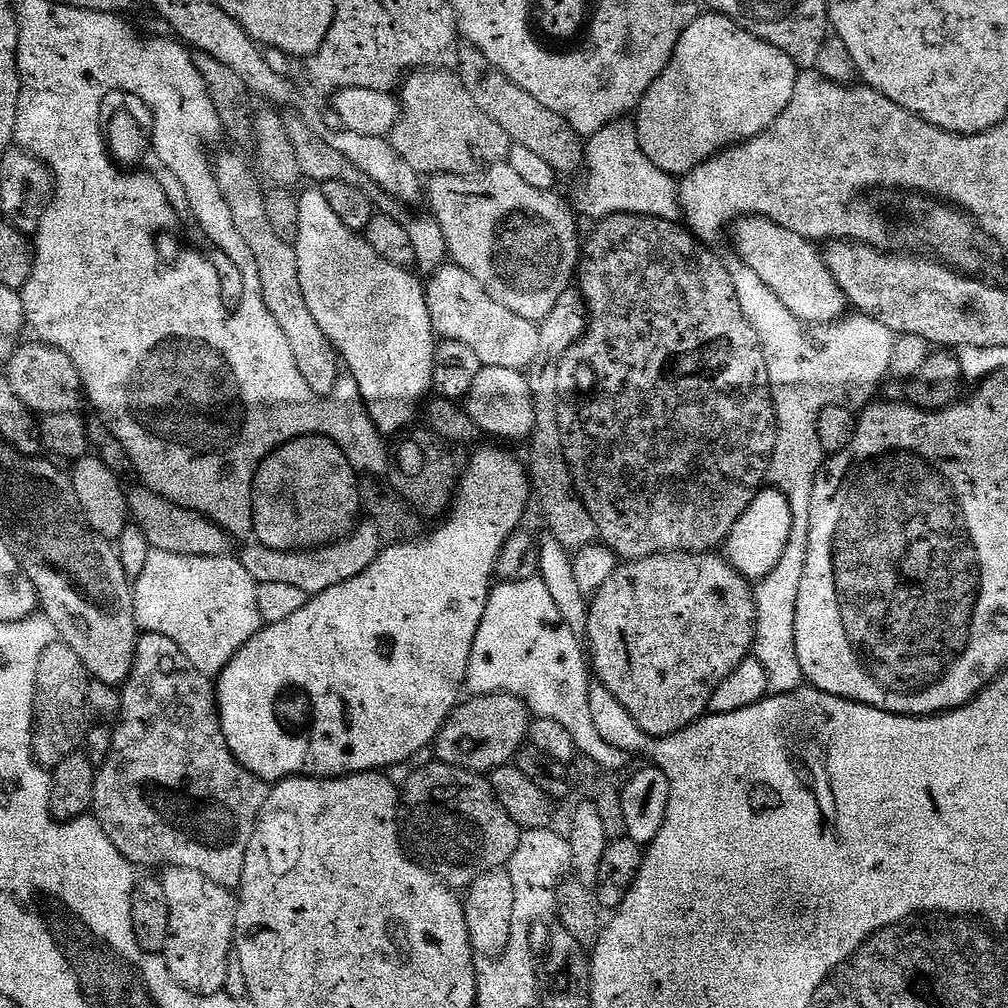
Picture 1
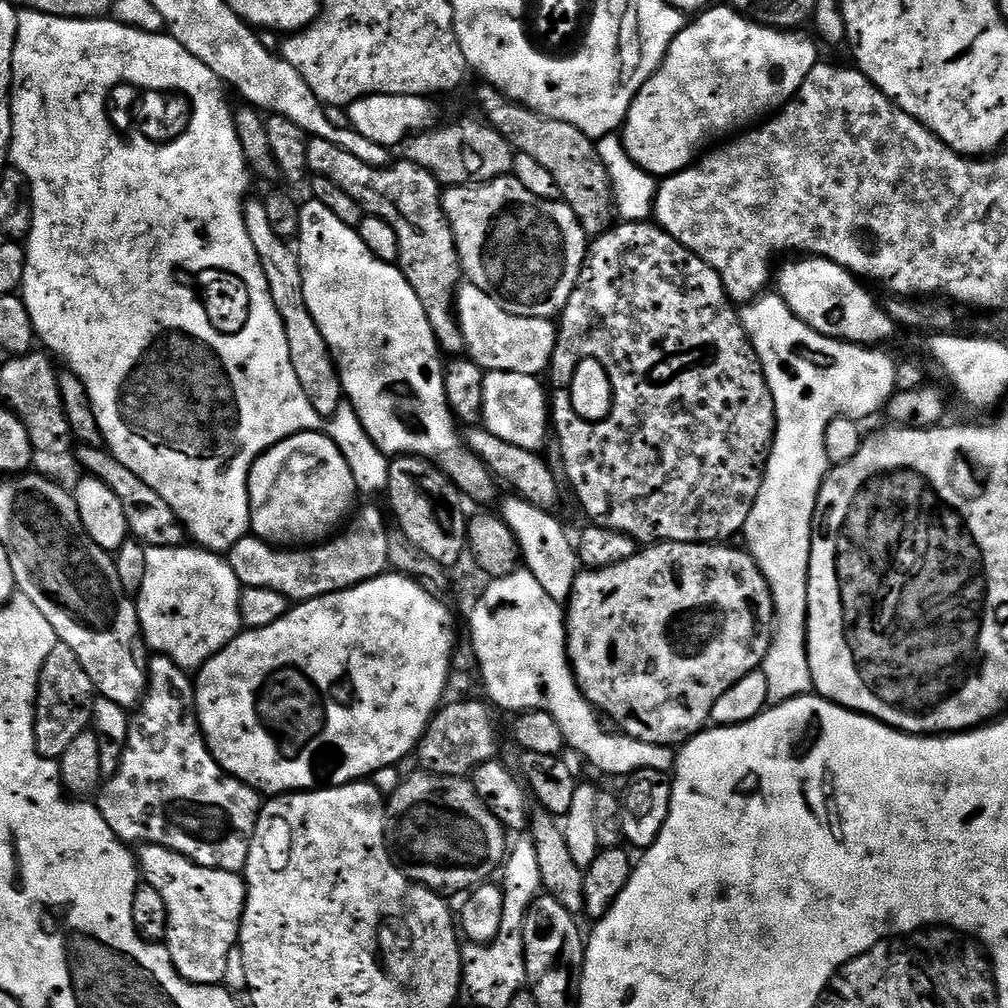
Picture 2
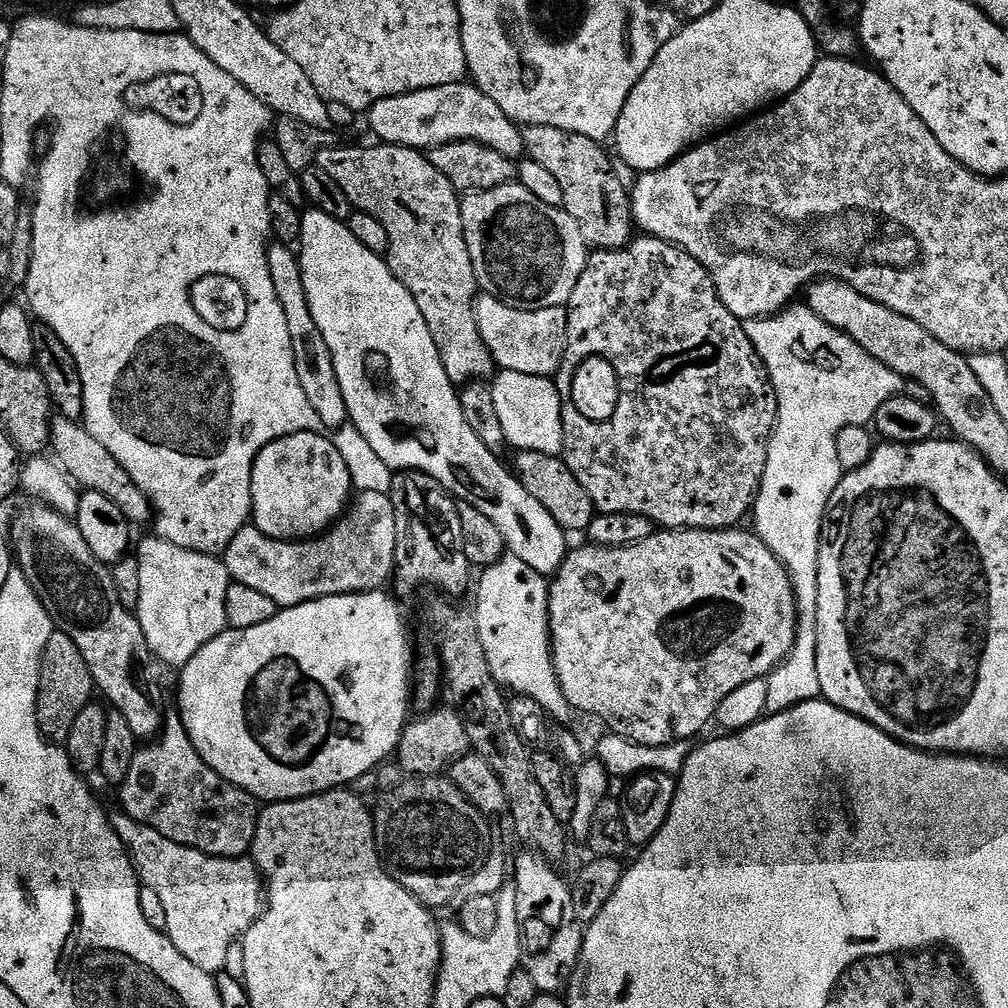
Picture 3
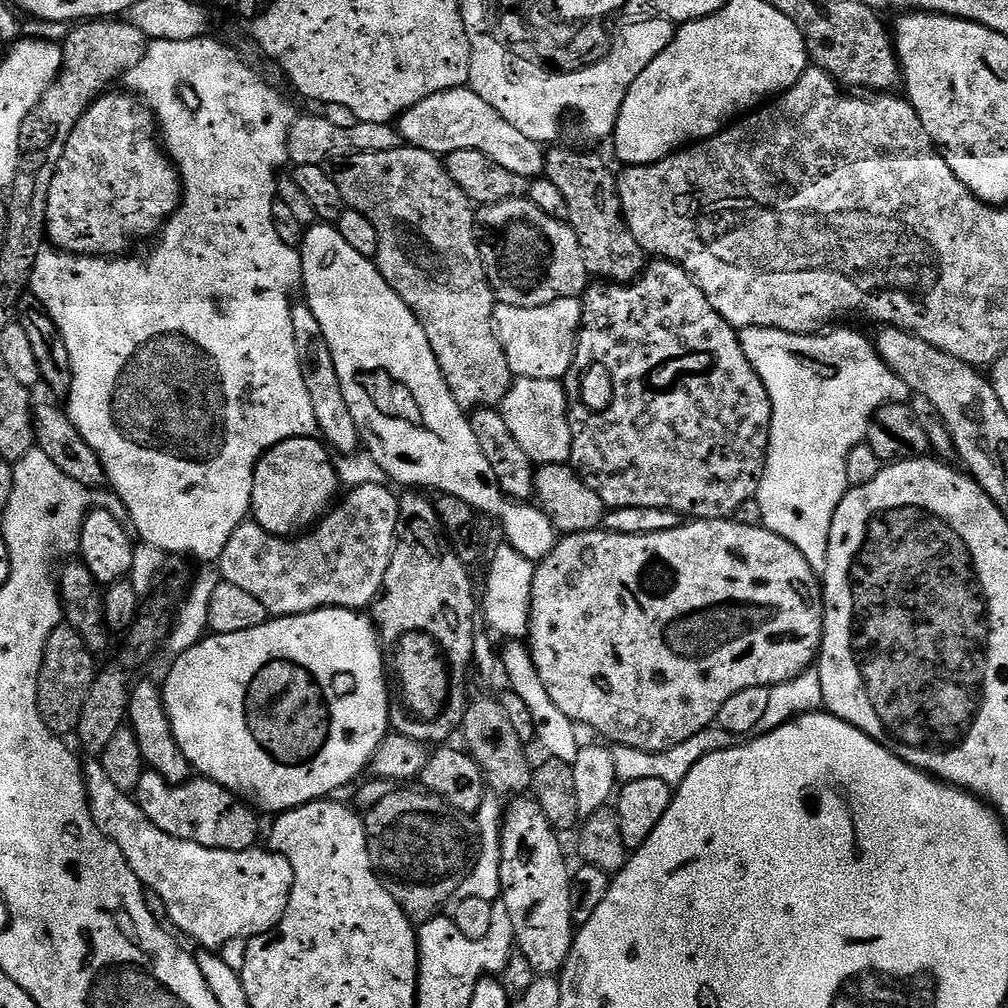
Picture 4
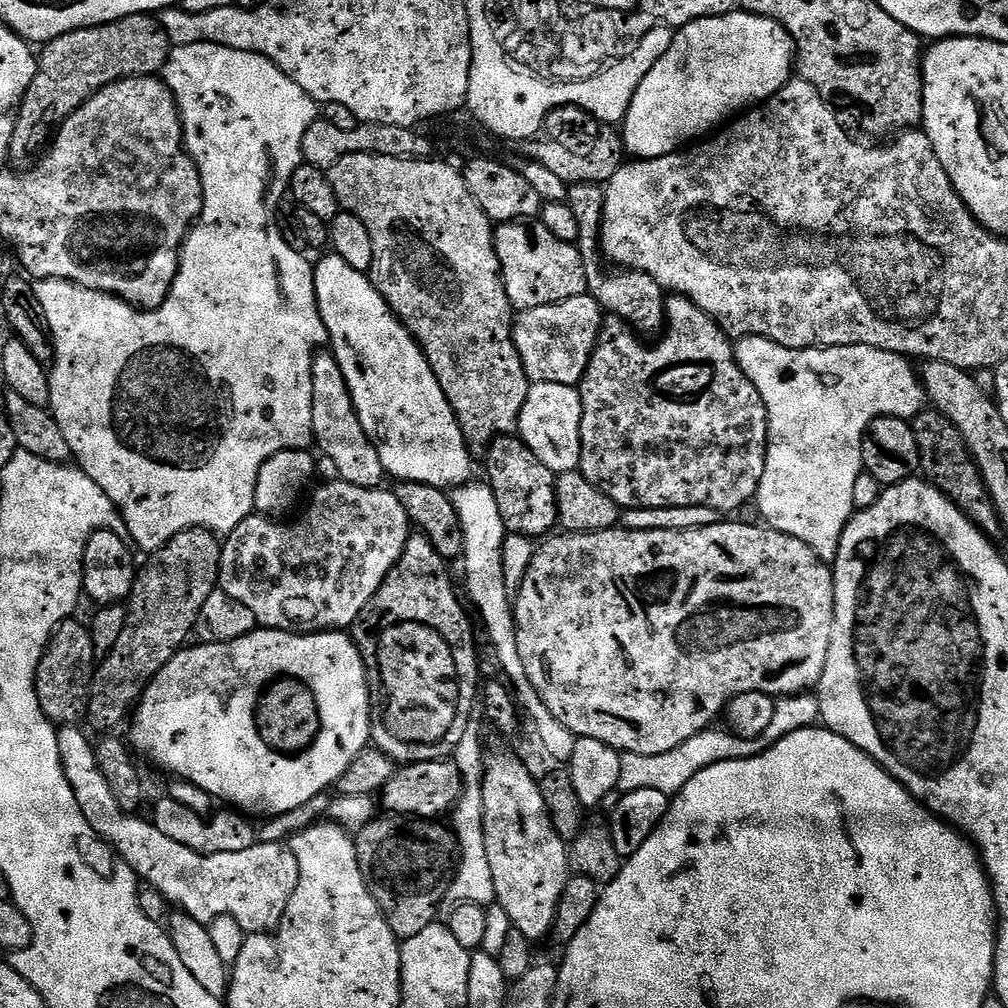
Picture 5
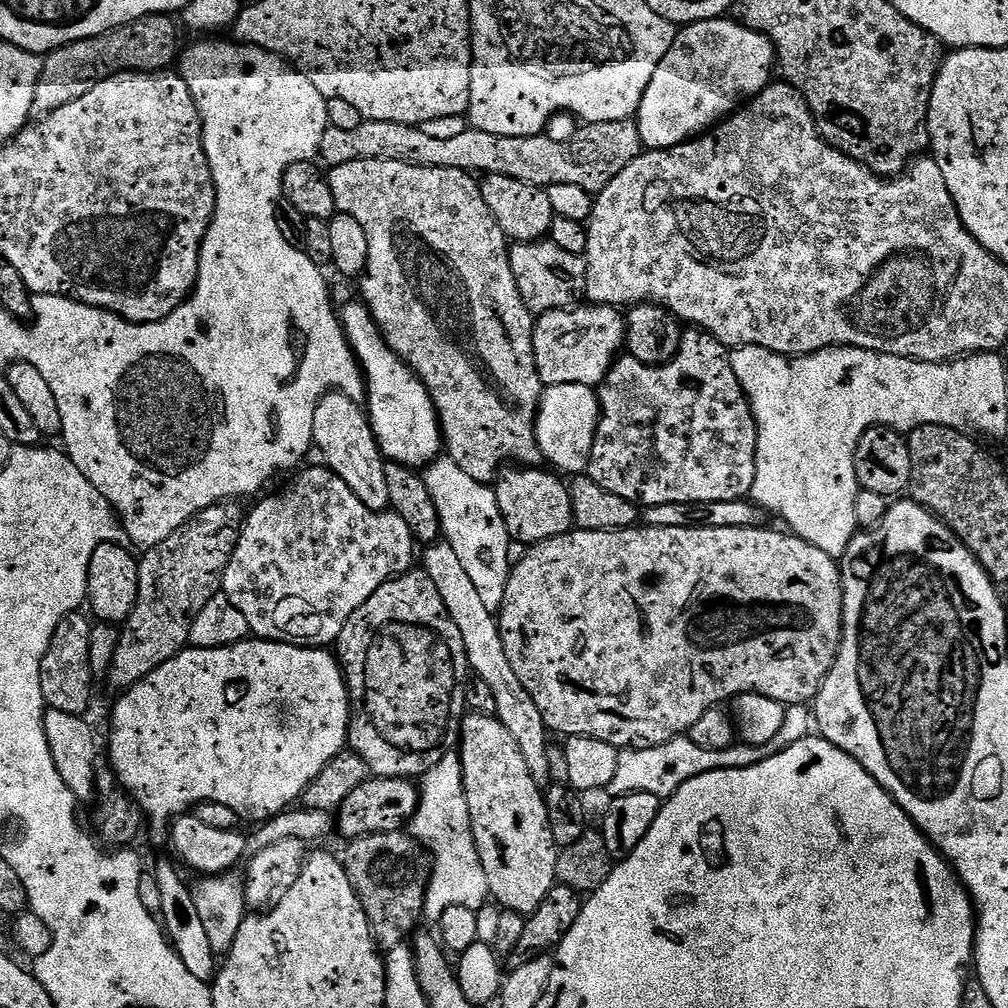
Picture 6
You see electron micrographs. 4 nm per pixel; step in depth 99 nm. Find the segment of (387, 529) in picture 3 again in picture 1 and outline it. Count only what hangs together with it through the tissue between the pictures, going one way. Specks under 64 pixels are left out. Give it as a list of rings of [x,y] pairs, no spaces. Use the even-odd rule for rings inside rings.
[[[370,522],[357,523],[351,534],[334,540],[331,544],[298,552],[283,552],[270,546],[262,546],[259,542],[251,543],[238,552],[238,559],[252,580],[257,584],[283,582],[284,585],[294,586],[297,590],[306,590],[310,598],[330,590],[330,586],[342,586],[342,582],[362,574],[362,570],[370,567],[382,551],[380,532]]]

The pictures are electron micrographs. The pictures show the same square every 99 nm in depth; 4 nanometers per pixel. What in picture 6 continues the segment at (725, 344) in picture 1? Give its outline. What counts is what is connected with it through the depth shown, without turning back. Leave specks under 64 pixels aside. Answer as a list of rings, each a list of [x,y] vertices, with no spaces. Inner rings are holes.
[[[689,327],[680,337],[680,349],[672,360],[665,364],[643,364],[638,358],[624,354],[612,363],[612,369],[606,374],[604,381],[598,385],[600,398],[600,421],[596,427],[596,437],[592,452],[588,455],[589,480],[594,481],[602,490],[610,490],[610,494],[618,494],[618,498],[626,498],[632,504],[653,508],[667,504],[701,504],[702,502],[730,502],[743,500],[749,495],[756,477],[756,420],[752,416],[752,405],[748,396],[738,382],[738,374],[734,374],[734,366],[729,349],[709,336],[702,328]]]

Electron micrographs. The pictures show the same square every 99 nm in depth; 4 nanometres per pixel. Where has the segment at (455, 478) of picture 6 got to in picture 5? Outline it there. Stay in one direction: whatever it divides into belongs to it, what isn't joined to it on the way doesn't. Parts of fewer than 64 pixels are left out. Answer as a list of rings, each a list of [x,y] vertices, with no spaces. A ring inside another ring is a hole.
[[[469,482],[467,484],[461,484],[459,486],[453,487],[451,489],[450,495],[452,497],[452,505],[456,510],[458,510],[458,516],[460,518],[460,521],[462,522],[462,538],[464,539],[464,554],[462,557],[462,565],[464,564],[464,568],[468,573],[464,576],[464,584],[466,587],[468,587],[468,596],[467,599],[470,601],[472,599],[471,607],[474,609],[476,607],[475,615],[478,617],[480,615],[480,620],[482,623],[484,623],[484,632],[486,635],[488,635],[488,640],[490,643],[492,643],[492,648],[494,651],[496,651],[496,660],[498,663],[500,663],[500,668],[502,671],[504,671],[503,679],[507,681],[509,685],[514,689],[514,697],[519,704],[519,707],[522,709],[523,715],[525,717],[528,716],[530,719],[532,719],[532,728],[534,731],[536,731],[536,736],[538,739],[540,739],[540,744],[542,747],[545,748],[546,751],[549,752],[550,755],[553,756],[554,759],[560,760],[560,762],[566,762],[567,760],[572,757],[574,754],[574,742],[577,740],[577,736],[575,736],[574,733],[572,733],[570,730],[566,730],[566,726],[562,726],[562,722],[558,722],[558,718],[554,718],[554,714],[550,714],[550,710],[546,710],[546,702],[542,702],[542,698],[538,698],[538,694],[534,690],[534,686],[530,686],[530,678],[526,678],[526,666],[522,666],[522,657],[518,655],[518,638],[516,637],[516,620],[512,616],[512,610],[514,607],[513,601],[510,599],[510,589],[508,587],[508,583],[506,582],[506,574],[502,570],[502,546],[504,545],[504,538],[506,535],[506,529],[504,527],[504,523],[502,522],[502,514],[498,514],[498,502],[494,498],[494,494],[492,493],[491,488],[488,487],[487,483],[480,482],[480,484],[476,484],[477,482]]]

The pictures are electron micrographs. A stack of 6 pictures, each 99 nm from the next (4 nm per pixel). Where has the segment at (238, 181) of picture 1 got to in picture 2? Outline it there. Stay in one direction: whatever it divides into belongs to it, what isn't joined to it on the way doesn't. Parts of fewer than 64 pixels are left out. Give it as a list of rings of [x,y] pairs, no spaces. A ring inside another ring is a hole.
[[[249,199],[244,205],[246,230],[250,234],[250,242],[254,242],[254,250],[258,250],[260,269],[266,274],[268,293],[282,318],[282,326],[286,330],[286,342],[290,362],[294,366],[294,374],[298,374],[298,382],[310,398],[310,406],[319,416],[329,418],[338,410],[342,403],[342,389],[340,374],[336,371],[336,362],[332,358],[332,351],[326,346],[326,338],[322,338],[322,330],[318,330],[318,322],[310,314],[306,306],[306,294],[302,290],[302,270],[300,257],[290,249],[289,241],[278,238],[270,226],[266,206],[263,199]]]

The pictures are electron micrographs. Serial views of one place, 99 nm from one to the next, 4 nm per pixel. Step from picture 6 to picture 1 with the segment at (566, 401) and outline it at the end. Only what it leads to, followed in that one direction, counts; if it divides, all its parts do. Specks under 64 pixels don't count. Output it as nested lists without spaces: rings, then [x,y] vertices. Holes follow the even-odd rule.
[[[481,367],[478,378],[470,386],[466,397],[468,417],[480,428],[481,433],[505,436],[508,440],[527,441],[534,432],[534,397],[523,371],[505,368]]]

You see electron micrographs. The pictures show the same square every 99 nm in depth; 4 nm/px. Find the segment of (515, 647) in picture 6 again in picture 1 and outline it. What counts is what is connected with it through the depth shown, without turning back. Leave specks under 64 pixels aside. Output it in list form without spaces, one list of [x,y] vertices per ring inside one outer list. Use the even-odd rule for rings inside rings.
[[[667,552],[661,556],[651,556],[641,560],[621,563],[616,573],[606,581],[591,597],[588,606],[588,635],[586,648],[590,653],[590,668],[595,679],[614,694],[618,702],[634,718],[637,729],[645,732],[645,737],[659,738],[680,732],[690,724],[695,724],[708,712],[708,703],[722,678],[726,678],[744,660],[749,659],[756,639],[756,598],[754,588],[740,573],[733,570],[723,555],[706,552]]]

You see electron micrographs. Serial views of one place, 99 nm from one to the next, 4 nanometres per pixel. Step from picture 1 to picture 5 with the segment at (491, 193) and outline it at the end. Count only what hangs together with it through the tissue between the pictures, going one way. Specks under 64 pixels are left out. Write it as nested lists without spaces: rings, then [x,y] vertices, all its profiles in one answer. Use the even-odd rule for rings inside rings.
[[[511,222],[495,229],[500,277],[517,313],[550,306],[566,298],[578,298],[588,291],[584,259],[576,244],[562,242],[539,222]]]

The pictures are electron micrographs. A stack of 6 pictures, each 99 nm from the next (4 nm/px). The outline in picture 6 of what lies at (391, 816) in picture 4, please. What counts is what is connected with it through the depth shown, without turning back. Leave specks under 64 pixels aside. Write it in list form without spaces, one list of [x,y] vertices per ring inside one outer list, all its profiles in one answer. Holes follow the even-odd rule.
[[[404,830],[363,836],[351,841],[347,847],[344,856],[342,855],[342,863],[350,878],[350,886],[354,886],[358,894],[358,902],[362,902],[362,910],[366,910],[366,918],[372,927],[372,937],[376,939],[377,948],[387,950],[405,943],[404,935],[407,932],[415,933],[418,928],[416,923],[424,916],[424,899],[430,879],[430,872],[426,867],[430,860],[427,851]]]

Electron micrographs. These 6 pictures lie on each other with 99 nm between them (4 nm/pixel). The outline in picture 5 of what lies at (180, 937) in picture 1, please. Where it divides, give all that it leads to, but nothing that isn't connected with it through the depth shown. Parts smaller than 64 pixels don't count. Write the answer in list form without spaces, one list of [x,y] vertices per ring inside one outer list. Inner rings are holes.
[[[64,726],[57,731],[58,754],[62,758],[62,766],[70,786],[74,790],[74,798],[78,798],[78,806],[90,822],[92,829],[128,863],[137,877],[144,884],[154,886],[168,900],[169,905],[179,911],[190,914],[205,926],[212,924],[219,916],[232,916],[240,923],[245,934],[267,934],[280,927],[286,914],[286,906],[290,906],[290,898],[294,898],[294,890],[298,890],[298,858],[294,858],[291,847],[284,844],[264,844],[258,842],[250,846],[250,850],[238,850],[226,854],[210,854],[203,856],[201,852],[190,850],[190,846],[182,846],[182,842],[174,842],[174,838],[166,838],[162,830],[158,830],[151,819],[140,814],[129,814],[122,810],[114,790],[110,790],[110,782],[102,774],[96,757],[96,744],[88,741],[88,736],[80,726]]]

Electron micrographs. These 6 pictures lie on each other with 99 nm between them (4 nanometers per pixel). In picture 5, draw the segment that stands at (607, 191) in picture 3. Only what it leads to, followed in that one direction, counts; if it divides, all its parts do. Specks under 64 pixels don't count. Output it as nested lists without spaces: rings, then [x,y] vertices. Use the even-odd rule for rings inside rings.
[[[598,184],[571,185],[566,203],[570,206],[570,210],[574,210],[574,218],[578,218],[580,235],[578,247],[584,259],[588,283],[587,295],[593,296],[605,313],[622,318],[628,323],[629,328],[635,330],[641,337],[652,338],[663,333],[668,319],[668,306],[665,289],[660,287],[660,283],[645,272],[631,270],[607,272],[604,269],[606,260],[598,243],[604,218],[604,188]]]

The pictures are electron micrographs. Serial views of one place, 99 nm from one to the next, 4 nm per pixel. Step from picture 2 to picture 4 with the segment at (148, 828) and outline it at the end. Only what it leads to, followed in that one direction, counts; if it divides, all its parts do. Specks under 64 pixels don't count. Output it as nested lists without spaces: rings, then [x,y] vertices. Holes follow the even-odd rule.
[[[145,770],[136,787],[134,799],[137,806],[146,814],[146,818],[154,822],[154,826],[158,826],[158,830],[166,830],[166,834],[179,840],[198,842],[198,846],[235,852],[257,847],[259,840],[256,839],[260,836],[260,824],[256,821],[257,813],[240,797],[213,780],[193,778],[186,784],[168,784],[157,772]]]

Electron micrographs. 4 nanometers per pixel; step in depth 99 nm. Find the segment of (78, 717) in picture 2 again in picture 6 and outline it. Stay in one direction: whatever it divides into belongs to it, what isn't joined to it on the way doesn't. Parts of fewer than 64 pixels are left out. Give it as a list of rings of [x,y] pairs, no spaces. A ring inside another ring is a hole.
[[[77,610],[61,618],[54,630],[54,638],[50,638],[50,646],[42,658],[40,667],[45,705],[75,716],[84,716],[87,713],[88,703],[92,700],[92,683],[94,683],[90,670],[90,634],[94,624],[82,613],[83,611]]]

